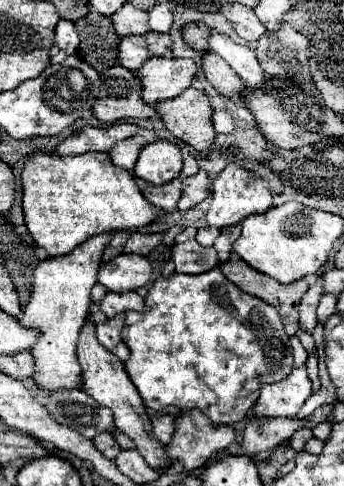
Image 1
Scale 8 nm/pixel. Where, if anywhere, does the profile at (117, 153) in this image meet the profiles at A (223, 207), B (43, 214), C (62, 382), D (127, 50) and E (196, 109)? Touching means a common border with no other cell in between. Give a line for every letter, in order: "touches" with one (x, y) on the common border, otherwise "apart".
A: apart
B: touches (116, 165)
C: apart
D: apart
E: apart

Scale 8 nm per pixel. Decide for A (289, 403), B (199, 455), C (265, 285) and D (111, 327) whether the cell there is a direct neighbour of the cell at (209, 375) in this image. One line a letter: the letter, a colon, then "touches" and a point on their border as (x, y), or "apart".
A: touches (269, 383)
B: touches (208, 417)
C: touches (255, 297)
D: touches (121, 338)

